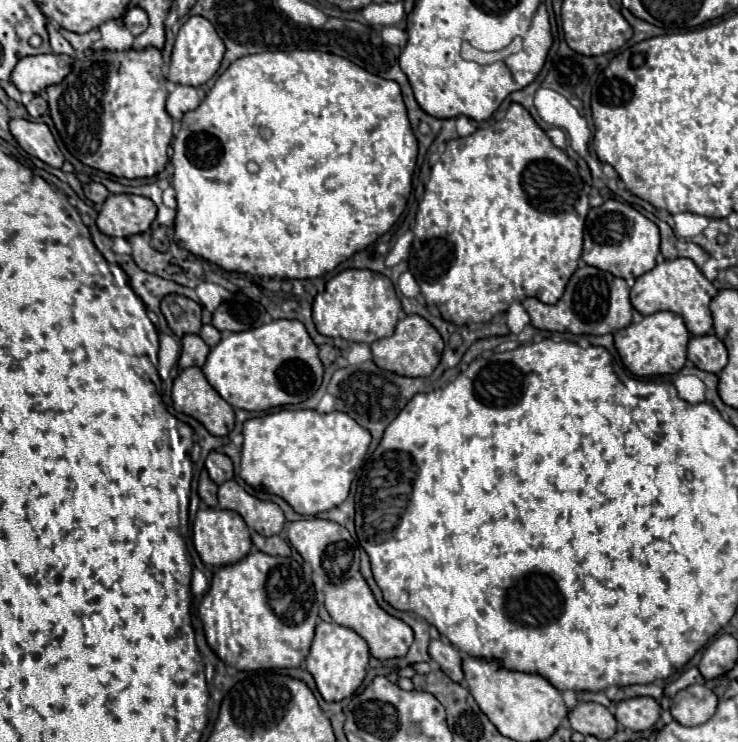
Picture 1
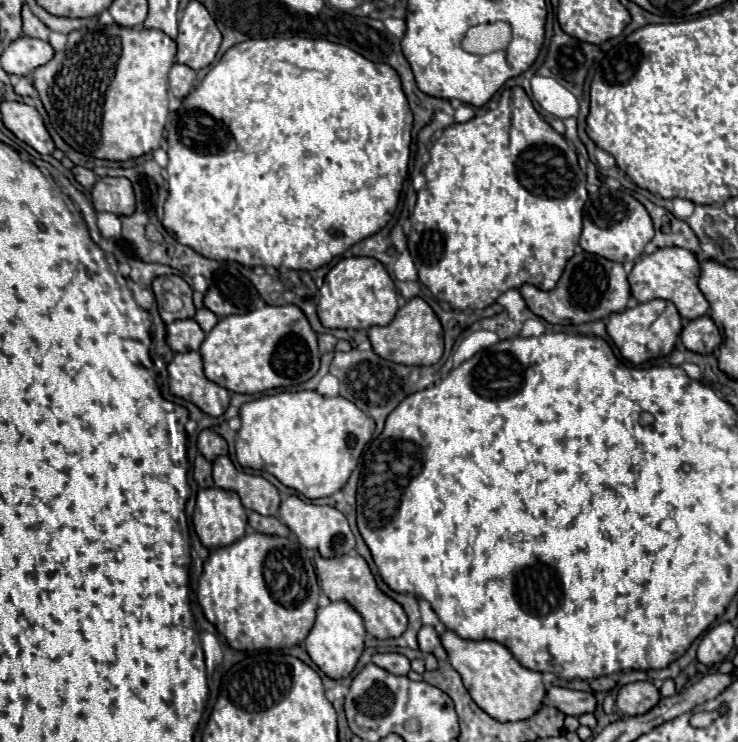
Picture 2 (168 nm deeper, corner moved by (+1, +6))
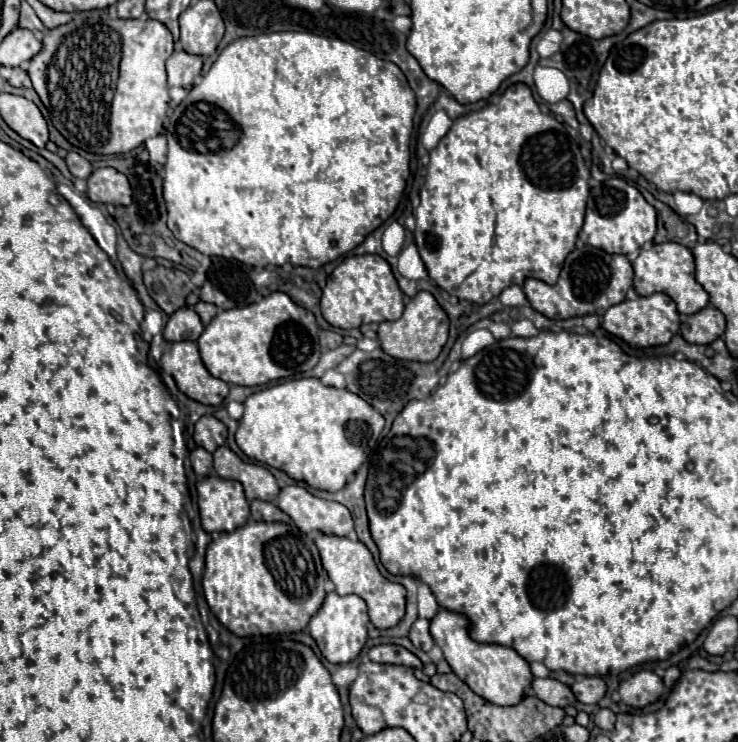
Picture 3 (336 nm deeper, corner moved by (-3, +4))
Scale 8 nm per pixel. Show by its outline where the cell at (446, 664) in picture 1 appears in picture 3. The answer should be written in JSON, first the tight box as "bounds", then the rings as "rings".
{"bounds":[410,618,434,652],"rings":[[[418,618],[412,628],[410,628],[410,640],[416,648],[422,648],[424,652],[428,652],[432,646],[434,646],[434,640],[430,636],[430,630],[428,630],[430,622],[426,618]]]}

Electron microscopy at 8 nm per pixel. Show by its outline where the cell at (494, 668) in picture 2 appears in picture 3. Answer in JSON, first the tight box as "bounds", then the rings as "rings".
{"bounds":[430,608,532,704],"rings":[[[440,608],[436,616],[430,620],[430,634],[434,642],[442,648],[446,662],[454,670],[460,680],[464,680],[478,696],[492,700],[492,704],[516,704],[520,696],[524,696],[526,686],[532,682],[532,672],[528,662],[512,648],[498,646],[498,644],[480,644],[470,638],[470,622],[464,614],[450,612]]]}

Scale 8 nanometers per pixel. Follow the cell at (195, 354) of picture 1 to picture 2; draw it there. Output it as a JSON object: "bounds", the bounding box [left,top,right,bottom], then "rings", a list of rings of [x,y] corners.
{"bounds":[166,320,206,352],"rings":[[[194,320],[172,322],[166,328],[168,328],[166,342],[174,352],[190,352],[190,350],[196,352],[206,338],[202,328]]]}

